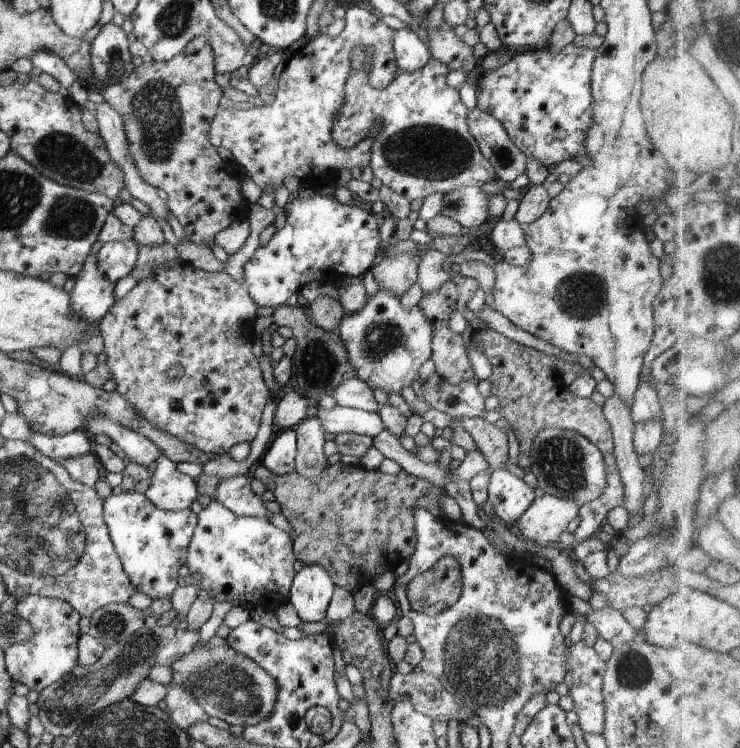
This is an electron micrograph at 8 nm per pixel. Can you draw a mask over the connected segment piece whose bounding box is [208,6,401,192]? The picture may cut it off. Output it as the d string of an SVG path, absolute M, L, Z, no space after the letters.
M352 6L346 10L343 19L345 26L340 34L332 37L322 31L304 47L291 53L280 74L278 90L271 103L250 109L232 108L230 110L230 108L220 107L216 116L211 120L211 127L208 130L210 142L215 147L228 148L234 156L233 160L242 166L247 176L262 190L268 190L268 188L276 190L284 184L288 176L298 176L302 184L318 192L322 186L336 183L338 174L342 170L364 168L370 163L372 144L360 142L353 148L340 148L332 140L332 124L334 124L334 116L340 112L340 106L344 104L344 86L352 70L350 54L356 46L372 50L372 68L368 76L368 82L372 88L383 89L400 74L401 70L396 64L396 55L392 46L394 29L387 27L384 21L360 6Z

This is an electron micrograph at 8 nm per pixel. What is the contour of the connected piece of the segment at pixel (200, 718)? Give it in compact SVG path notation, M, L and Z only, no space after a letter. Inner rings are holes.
M170 686L164 700L166 701L166 714L180 730L186 732L196 722L208 722L209 716L204 709L200 708L194 696L188 694L182 686Z

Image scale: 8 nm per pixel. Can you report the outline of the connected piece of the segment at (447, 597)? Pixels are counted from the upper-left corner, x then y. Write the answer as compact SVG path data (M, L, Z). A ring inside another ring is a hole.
M444 556L432 568L410 580L406 595L414 612L433 617L454 606L461 590L460 562Z

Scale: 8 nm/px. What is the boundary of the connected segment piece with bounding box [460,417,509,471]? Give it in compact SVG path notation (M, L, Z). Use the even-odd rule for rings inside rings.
M461 418L460 426L472 437L476 448L486 458L490 471L504 470L508 461L508 436L500 427L484 419Z

